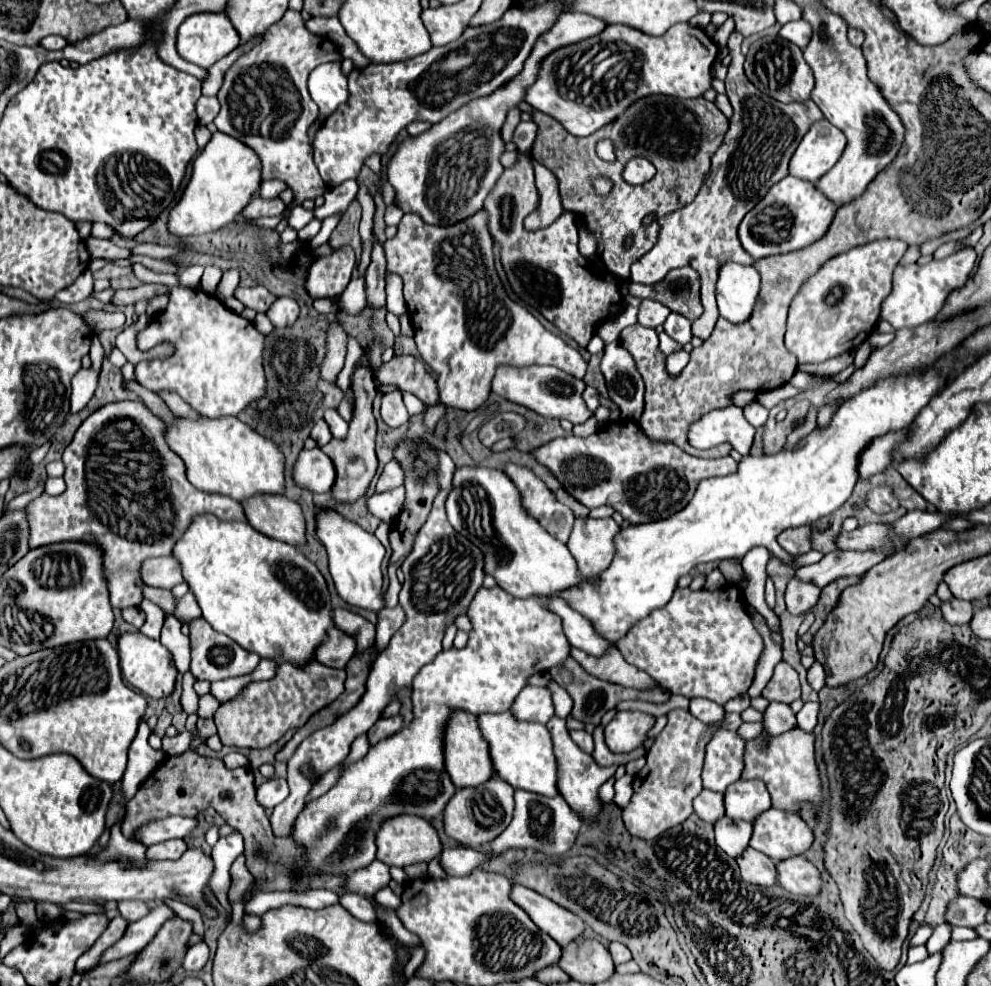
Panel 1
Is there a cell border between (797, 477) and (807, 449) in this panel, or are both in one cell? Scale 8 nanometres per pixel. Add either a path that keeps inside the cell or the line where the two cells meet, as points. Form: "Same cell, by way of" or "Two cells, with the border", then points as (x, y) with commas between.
Same cell, by way of (798, 476)

